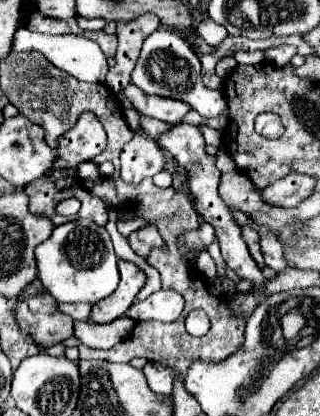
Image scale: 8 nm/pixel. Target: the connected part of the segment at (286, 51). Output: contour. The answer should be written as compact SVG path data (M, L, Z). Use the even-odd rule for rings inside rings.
M280 45L280 47L264 49L266 61L274 63L276 67L286 67L294 55L296 55L296 47L292 47L292 45Z

